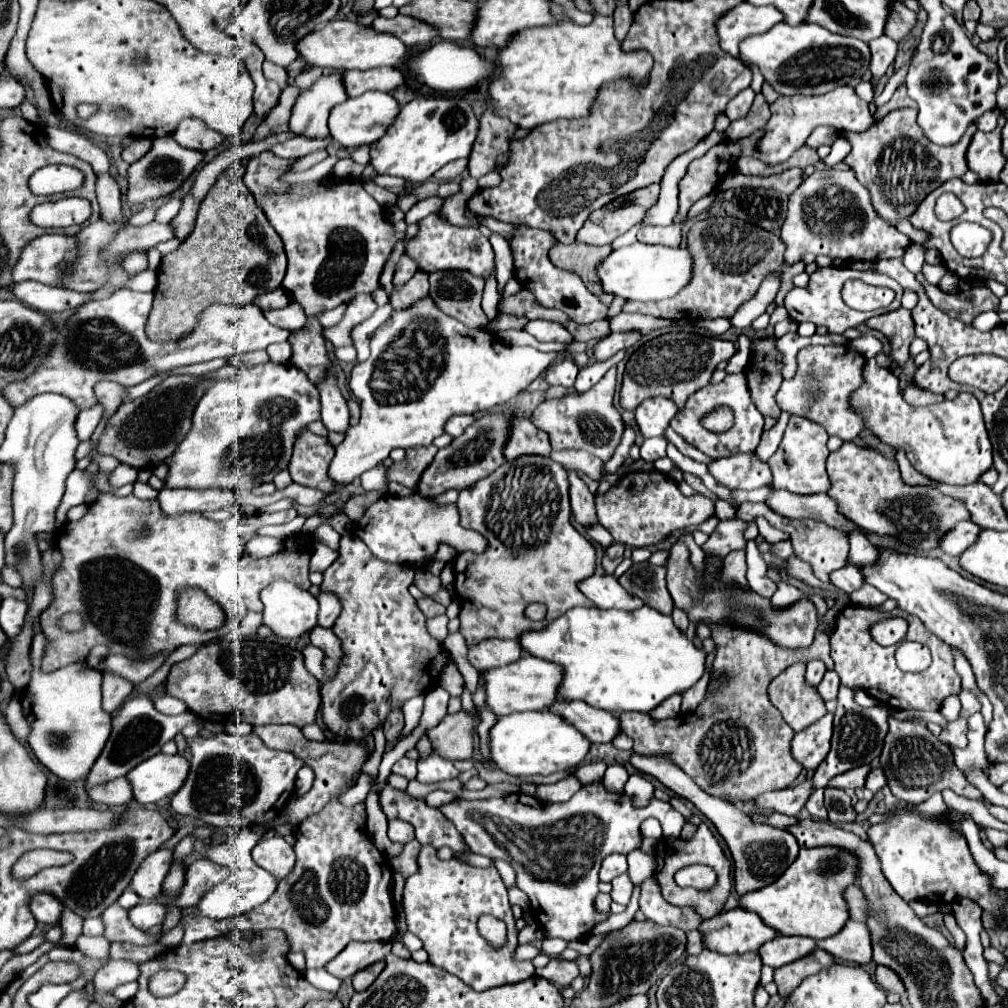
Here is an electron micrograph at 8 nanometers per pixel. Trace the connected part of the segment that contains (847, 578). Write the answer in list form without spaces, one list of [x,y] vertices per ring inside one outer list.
[[[845,565],[843,569],[837,569],[835,573],[831,573],[831,583],[849,595],[855,589],[859,589],[865,581],[863,581],[863,573],[859,567]]]

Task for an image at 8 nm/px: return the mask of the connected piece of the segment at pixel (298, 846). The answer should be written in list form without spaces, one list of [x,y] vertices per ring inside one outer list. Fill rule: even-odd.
[[[337,797],[331,799],[321,813],[315,813],[299,823],[297,843],[295,843],[295,867],[281,879],[277,891],[263,905],[251,909],[251,913],[239,913],[239,917],[227,917],[211,921],[209,917],[191,917],[193,907],[181,909],[183,919],[183,945],[191,945],[203,939],[213,939],[233,931],[259,931],[267,927],[283,929],[289,937],[291,951],[303,951],[307,957],[307,967],[325,967],[333,957],[337,957],[351,941],[393,941],[397,935],[395,927],[395,907],[389,893],[391,865],[389,859],[373,845],[365,831],[365,803],[355,807],[343,807]]]

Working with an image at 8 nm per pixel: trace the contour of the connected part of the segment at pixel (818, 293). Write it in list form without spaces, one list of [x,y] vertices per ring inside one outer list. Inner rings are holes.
[[[827,267],[827,269],[819,269],[817,273],[811,275],[811,281],[805,289],[791,289],[791,293],[787,293],[785,297],[785,309],[789,313],[789,317],[797,323],[801,321],[811,321],[815,325],[825,325],[831,333],[843,333],[851,327],[857,327],[861,323],[865,323],[869,317],[878,316],[883,313],[893,311],[901,307],[901,299],[903,295],[903,289],[899,287],[899,283],[895,279],[891,279],[887,275],[877,275],[875,271],[857,271],[851,269],[851,267]],[[847,279],[862,279],[865,283],[873,286],[888,287],[895,291],[895,301],[886,309],[877,309],[874,312],[861,312],[847,307],[841,299],[841,287]]]

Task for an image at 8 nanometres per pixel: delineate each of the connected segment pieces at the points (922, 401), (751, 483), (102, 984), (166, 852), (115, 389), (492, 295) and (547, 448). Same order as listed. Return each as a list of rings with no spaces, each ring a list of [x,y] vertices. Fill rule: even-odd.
[[[907,381],[907,387],[905,387],[905,393],[903,393],[903,399],[905,399],[911,407],[927,407],[927,405],[935,405],[935,403],[939,403],[939,401],[945,401],[943,395],[923,391],[923,389],[915,387],[915,385],[911,385],[911,381]]]
[[[739,453],[727,459],[715,459],[707,465],[715,481],[727,489],[759,489],[771,485],[771,469],[755,453]]]
[[[111,959],[103,969],[97,971],[93,985],[101,993],[113,993],[115,987],[129,983],[129,981],[137,981],[137,977],[139,977],[139,965],[137,963]]]
[[[159,849],[159,851],[151,853],[137,869],[137,873],[131,881],[131,889],[141,899],[147,899],[147,901],[155,899],[161,893],[161,885],[163,885],[165,875],[169,873],[171,863],[173,863],[171,849]]]
[[[101,381],[99,385],[95,385],[95,395],[97,395],[97,401],[105,405],[105,419],[109,419],[117,411],[117,407],[121,405],[121,397],[125,395],[125,387],[115,385],[111,381]]]
[[[491,273],[491,277],[485,283],[485,293],[483,293],[483,311],[485,311],[487,319],[495,317],[499,299],[501,299],[501,295],[497,291],[497,279],[495,279],[495,273]]]
[[[529,419],[513,421],[509,441],[505,445],[507,461],[515,461],[523,455],[537,455],[537,457],[551,457],[551,445],[547,433],[537,429]]]

